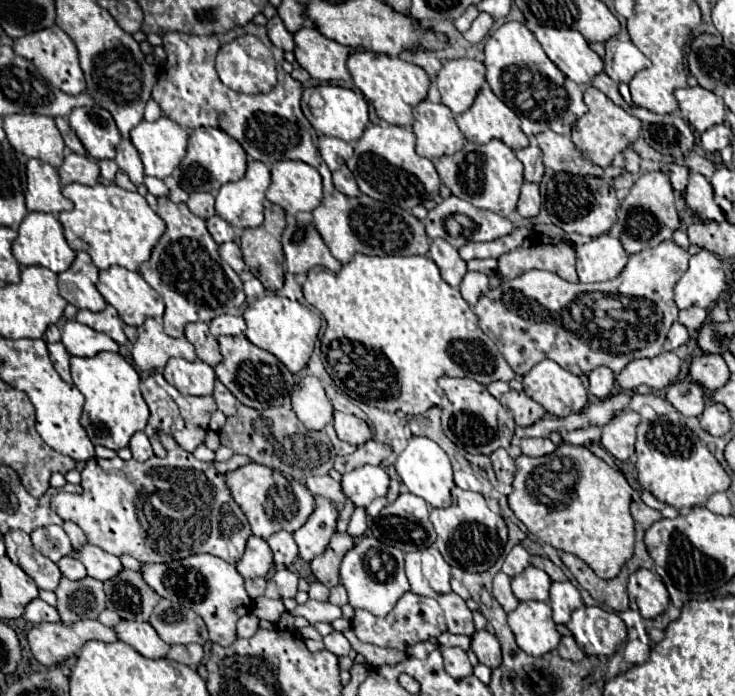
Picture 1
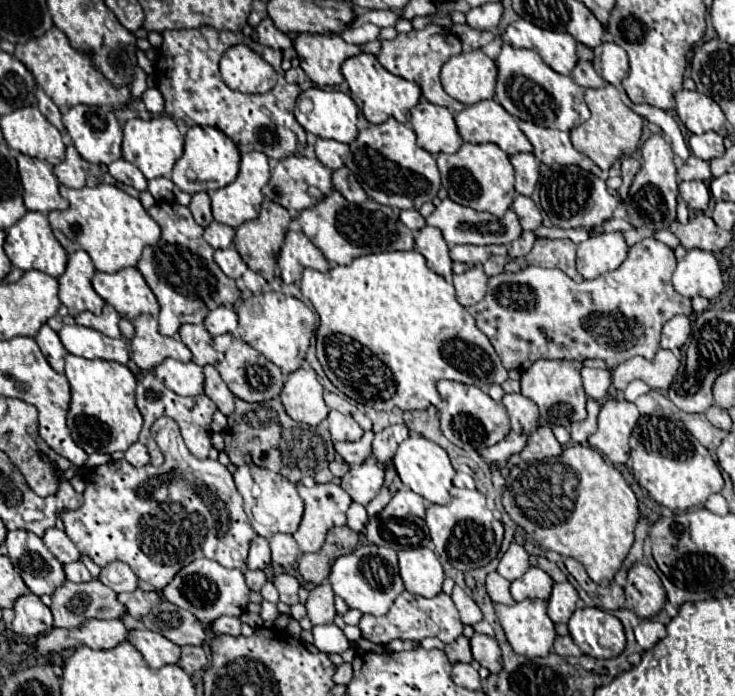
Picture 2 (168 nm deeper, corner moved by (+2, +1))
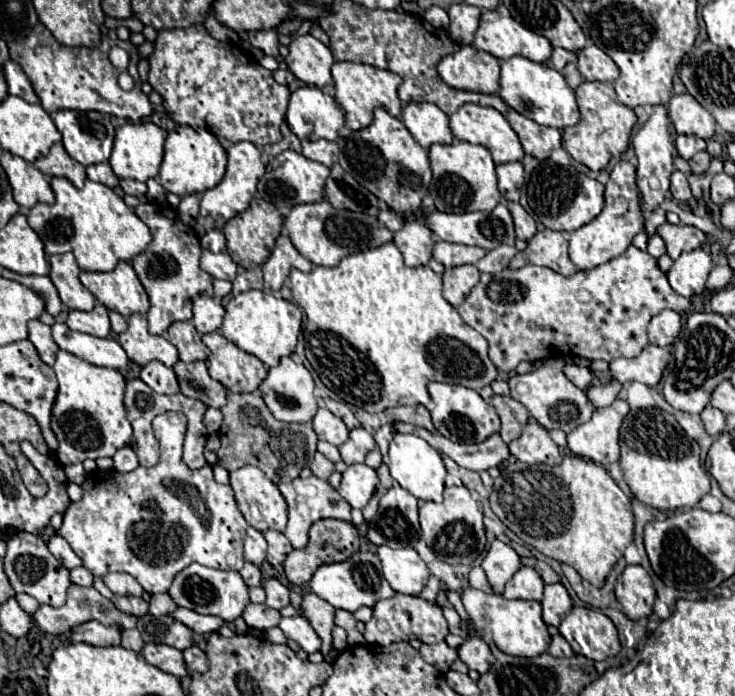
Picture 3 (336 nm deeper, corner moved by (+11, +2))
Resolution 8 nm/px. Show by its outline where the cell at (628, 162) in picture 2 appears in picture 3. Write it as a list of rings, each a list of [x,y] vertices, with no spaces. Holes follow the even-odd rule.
[[[619,160],[613,170],[611,178],[605,184],[605,208],[603,212],[593,218],[589,224],[575,230],[569,238],[569,258],[577,266],[577,270],[587,272],[593,270],[617,256],[621,256],[627,246],[631,244],[631,238],[639,232],[643,232],[643,214],[639,208],[639,190],[635,186],[635,166],[631,162]]]

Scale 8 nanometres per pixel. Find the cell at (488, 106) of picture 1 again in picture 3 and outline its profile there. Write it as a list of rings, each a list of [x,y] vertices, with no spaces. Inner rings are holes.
[[[463,104],[463,106],[449,118],[449,128],[451,128],[451,132],[453,132],[453,136],[455,136],[457,140],[485,146],[485,148],[491,152],[495,164],[505,164],[505,162],[523,160],[523,156],[525,156],[517,134],[515,134],[513,128],[509,126],[509,122],[501,116],[501,112],[497,112],[495,108],[485,108],[485,106],[479,106],[479,104]]]

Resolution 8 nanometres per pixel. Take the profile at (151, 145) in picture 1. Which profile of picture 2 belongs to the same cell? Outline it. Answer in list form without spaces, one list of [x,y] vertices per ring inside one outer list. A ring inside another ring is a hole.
[[[168,115],[154,117],[154,119],[130,119],[124,125],[124,141],[122,141],[122,157],[136,165],[146,179],[156,179],[156,177],[168,177],[174,163],[182,155],[182,145],[184,137],[176,129],[174,121]]]

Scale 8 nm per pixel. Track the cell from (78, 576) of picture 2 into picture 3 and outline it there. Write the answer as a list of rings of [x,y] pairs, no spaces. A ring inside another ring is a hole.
[[[83,566],[73,568],[69,572],[69,576],[71,576],[73,584],[79,584],[79,586],[91,586],[93,584],[93,574],[89,574],[89,570],[85,570]]]

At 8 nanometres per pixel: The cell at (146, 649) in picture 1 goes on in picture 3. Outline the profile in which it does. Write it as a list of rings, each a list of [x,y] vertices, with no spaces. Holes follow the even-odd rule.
[[[147,642],[141,650],[141,656],[145,658],[147,664],[151,666],[157,666],[169,674],[175,674],[177,678],[183,678],[187,676],[187,670],[185,670],[185,662],[183,662],[183,652],[173,648],[173,646],[167,646],[167,644],[153,644],[153,642]]]

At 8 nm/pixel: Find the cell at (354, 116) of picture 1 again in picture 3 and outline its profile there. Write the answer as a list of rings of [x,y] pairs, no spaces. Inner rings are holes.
[[[301,86],[291,94],[285,120],[301,140],[337,140],[345,124],[335,98],[315,86]]]

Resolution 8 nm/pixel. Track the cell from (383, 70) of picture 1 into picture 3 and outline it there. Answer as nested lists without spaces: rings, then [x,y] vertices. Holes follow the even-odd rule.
[[[349,60],[335,62],[331,66],[331,74],[333,74],[333,80],[335,80],[335,90],[337,90],[335,100],[341,106],[341,110],[345,112],[345,120],[347,120],[347,126],[351,130],[361,130],[361,128],[369,126],[371,120],[373,120],[373,110],[377,106],[383,106],[395,118],[401,116],[403,102],[397,96],[397,88],[401,84],[401,78],[397,74],[373,68],[369,64],[349,62]]]

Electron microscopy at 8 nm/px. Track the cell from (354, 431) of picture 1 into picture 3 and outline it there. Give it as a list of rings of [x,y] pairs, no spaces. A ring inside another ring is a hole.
[[[319,408],[313,418],[313,428],[319,440],[325,440],[333,446],[341,446],[349,438],[349,430],[341,418],[333,416],[327,408]]]

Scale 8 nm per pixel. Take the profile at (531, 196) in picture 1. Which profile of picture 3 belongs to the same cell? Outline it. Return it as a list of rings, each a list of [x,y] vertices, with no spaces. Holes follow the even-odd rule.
[[[507,202],[507,208],[509,208],[511,216],[513,216],[517,238],[521,238],[521,240],[533,238],[533,234],[537,232],[537,224],[535,224],[535,220],[523,210],[523,206],[521,206],[519,202]]]

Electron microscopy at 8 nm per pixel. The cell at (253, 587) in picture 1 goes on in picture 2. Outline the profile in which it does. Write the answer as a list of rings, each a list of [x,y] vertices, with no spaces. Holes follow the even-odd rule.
[[[246,569],[244,575],[246,575],[246,585],[248,585],[252,591],[260,591],[262,585],[266,583],[266,575],[264,575],[264,571],[260,571],[260,569],[256,569],[256,571]]]

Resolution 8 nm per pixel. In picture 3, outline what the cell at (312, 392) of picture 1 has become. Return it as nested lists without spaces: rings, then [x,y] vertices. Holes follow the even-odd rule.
[[[289,356],[281,358],[279,366],[269,368],[267,378],[259,386],[259,390],[261,390],[265,404],[273,412],[273,416],[281,422],[309,422],[317,412],[317,398],[313,394],[313,390],[315,390],[313,376],[309,374],[309,370],[303,364],[293,362]]]

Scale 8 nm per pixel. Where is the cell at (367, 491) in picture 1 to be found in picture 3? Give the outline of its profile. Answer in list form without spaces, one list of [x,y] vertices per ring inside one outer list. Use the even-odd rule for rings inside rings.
[[[351,464],[341,478],[339,494],[353,506],[363,508],[375,494],[379,484],[377,472],[367,464]]]

